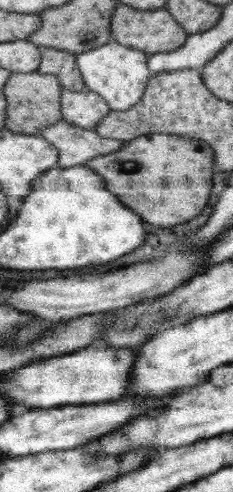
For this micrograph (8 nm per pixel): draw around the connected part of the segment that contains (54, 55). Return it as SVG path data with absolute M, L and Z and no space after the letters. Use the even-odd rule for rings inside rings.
M38 46L38 48L41 54L41 63L37 72L57 76L65 90L72 92L84 90L82 75L78 70L74 53L48 46Z

